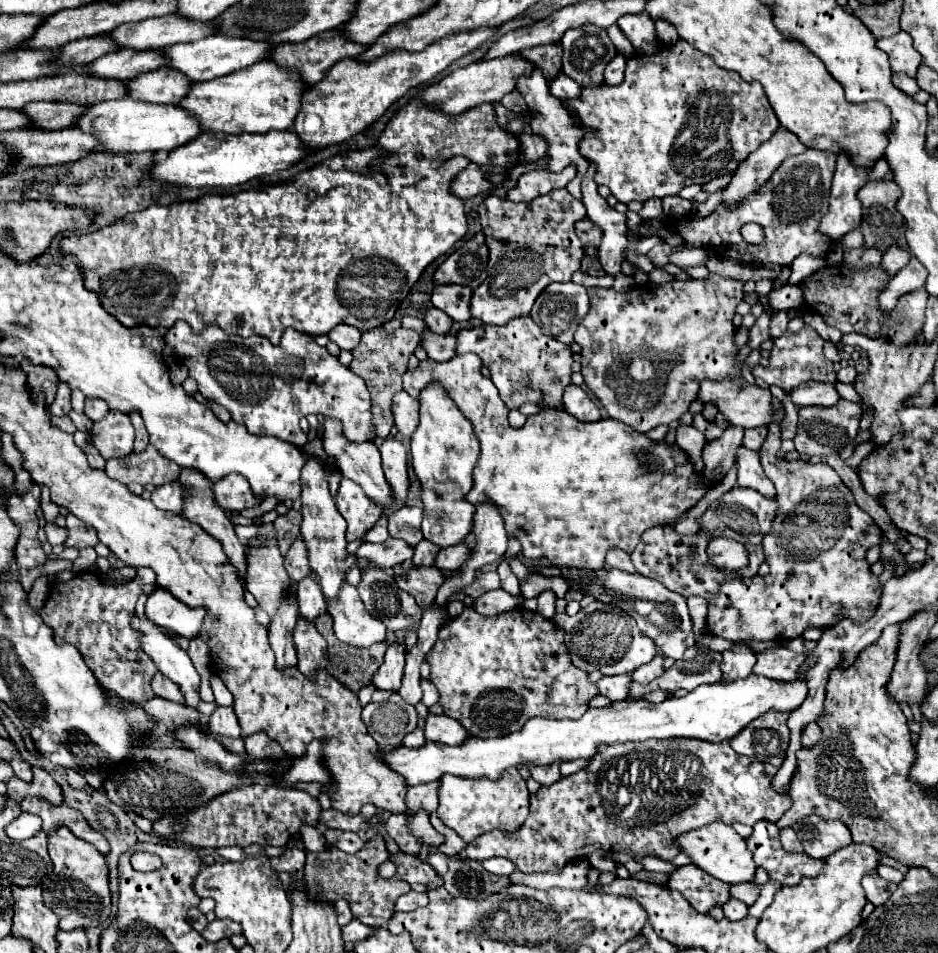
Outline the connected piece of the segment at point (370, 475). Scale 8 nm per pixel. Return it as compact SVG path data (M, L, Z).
M327 418L327 420L325 420L325 434L323 434L323 448L325 448L325 452L327 452L331 458L335 458L335 464L339 466L341 474L343 474L345 478L357 482L371 500L379 502L381 506L387 506L387 504L391 502L391 498L389 498L391 486L389 486L389 482L385 480L385 476L383 476L383 470L381 470L381 454L379 454L379 450L377 450L375 444L371 444L371 442L351 442L351 440L347 440L345 434L343 434L341 422L335 420L335 418Z

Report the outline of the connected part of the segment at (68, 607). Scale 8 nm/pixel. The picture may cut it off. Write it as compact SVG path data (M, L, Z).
M141 568L141 572L147 572L147 580L137 574L135 580L119 586L105 584L105 580L95 572L75 574L69 582L53 580L51 594L39 610L43 622L53 628L55 642L73 644L81 652L89 670L93 670L97 682L109 690L109 694L137 702L153 698L151 678L157 674L153 662L141 654L137 634L133 634L129 626L139 594L151 594L157 588L155 574L149 568Z

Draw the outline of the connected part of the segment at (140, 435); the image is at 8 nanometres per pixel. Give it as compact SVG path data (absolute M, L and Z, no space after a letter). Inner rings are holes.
M129 412L129 418L135 426L135 452L137 452L137 450L143 450L145 444L149 444L149 434L145 430L145 424L143 424L139 412Z

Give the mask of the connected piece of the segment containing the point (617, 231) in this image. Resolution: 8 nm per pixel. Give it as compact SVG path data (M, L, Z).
M589 162L589 170L581 182L583 198L581 202L587 208L587 216L591 222L603 228L603 242L599 248L599 262L603 270L611 276L621 272L621 264L625 260L625 248L627 248L627 218L625 214L617 212L607 204L605 198L599 196L597 184L593 180L597 172L597 166Z

